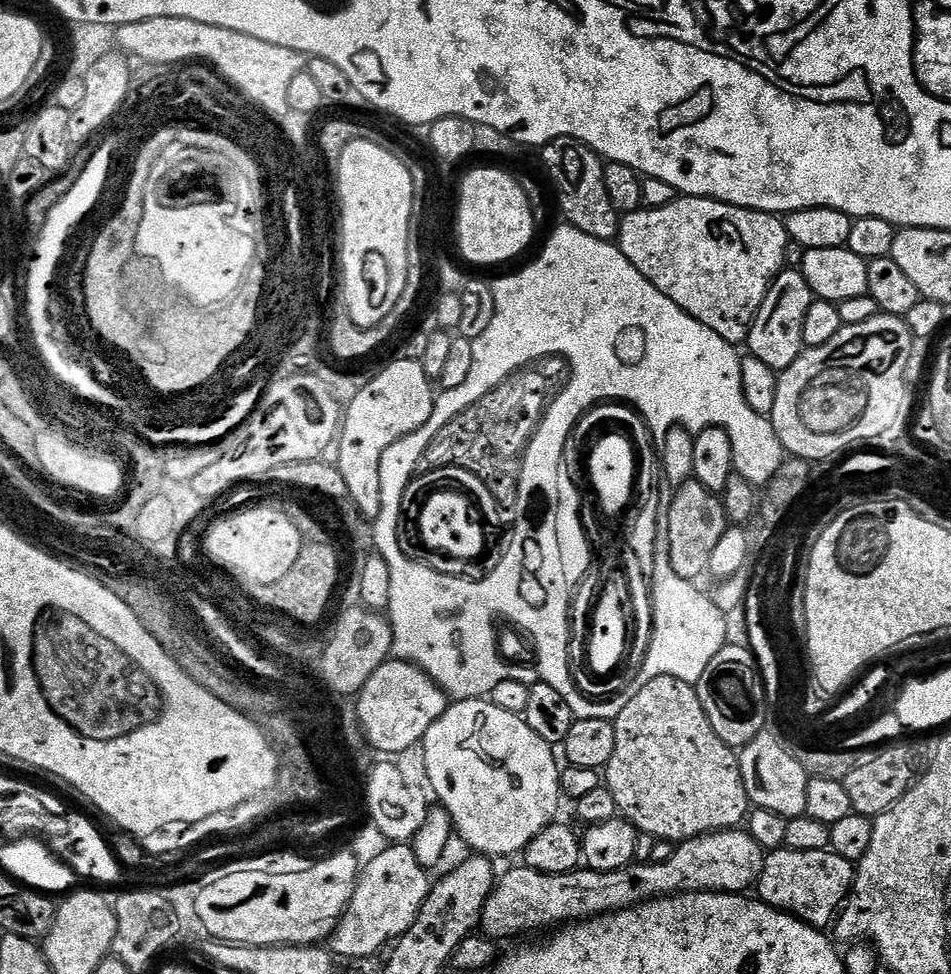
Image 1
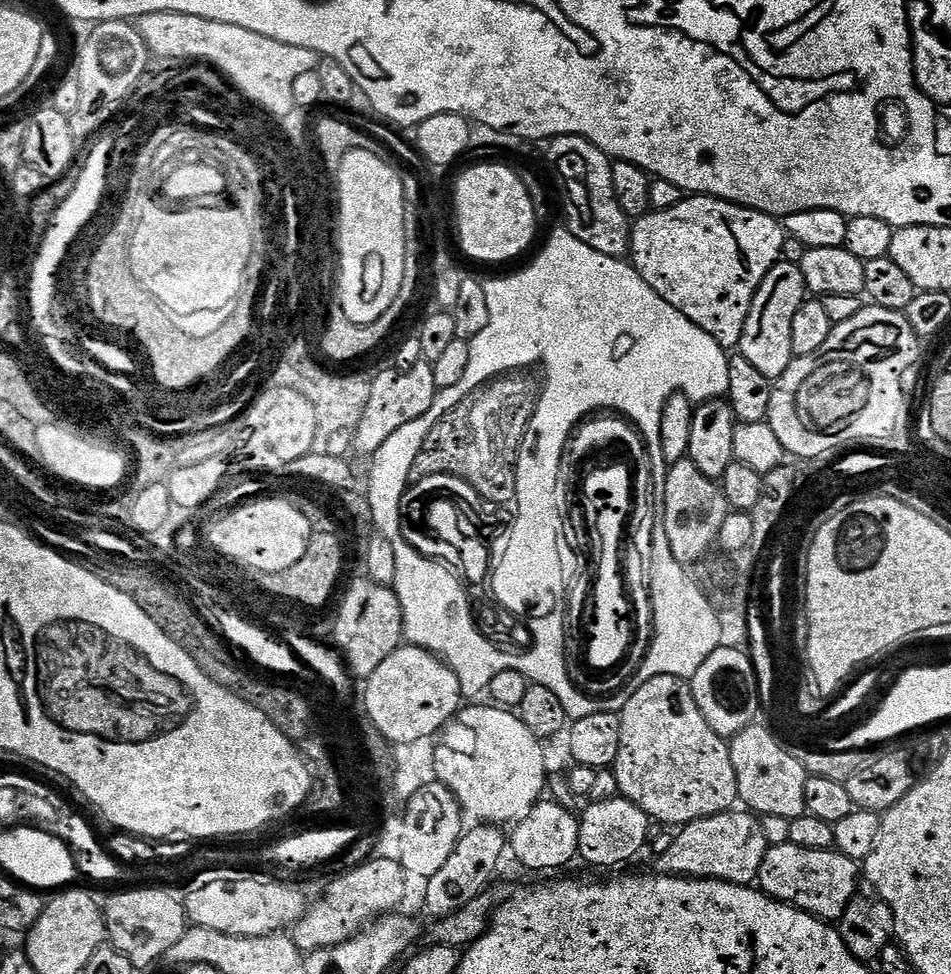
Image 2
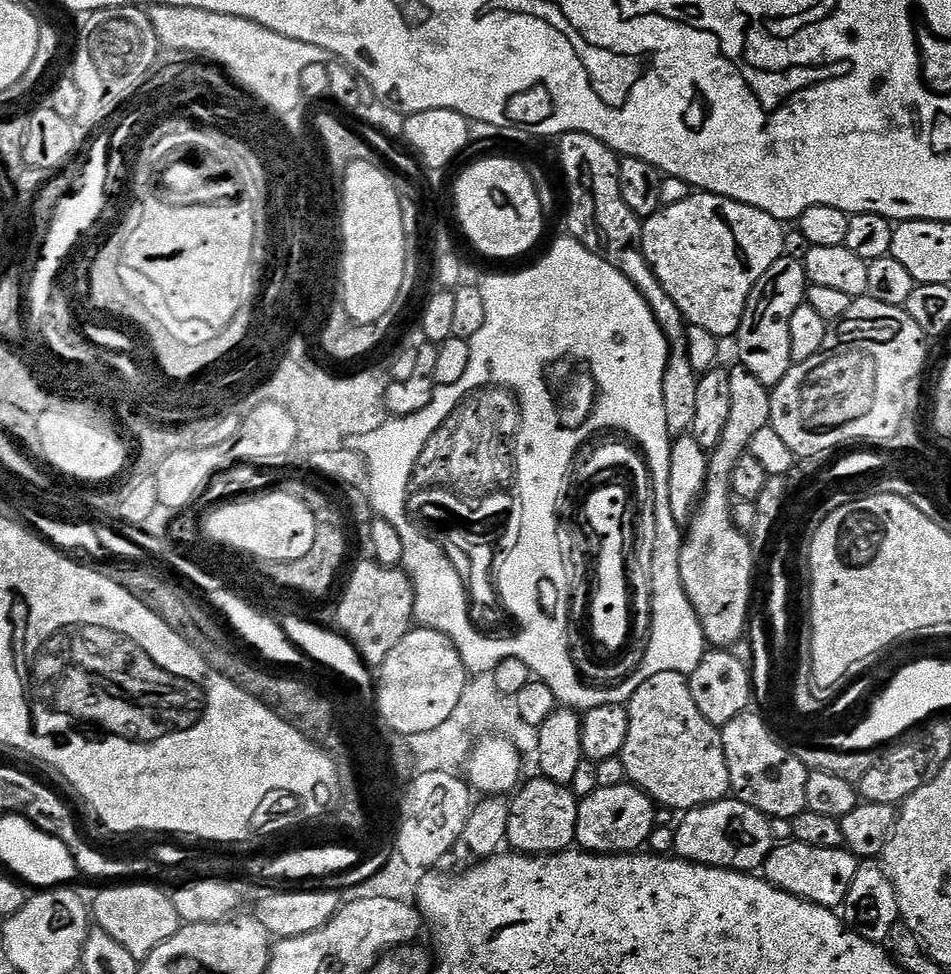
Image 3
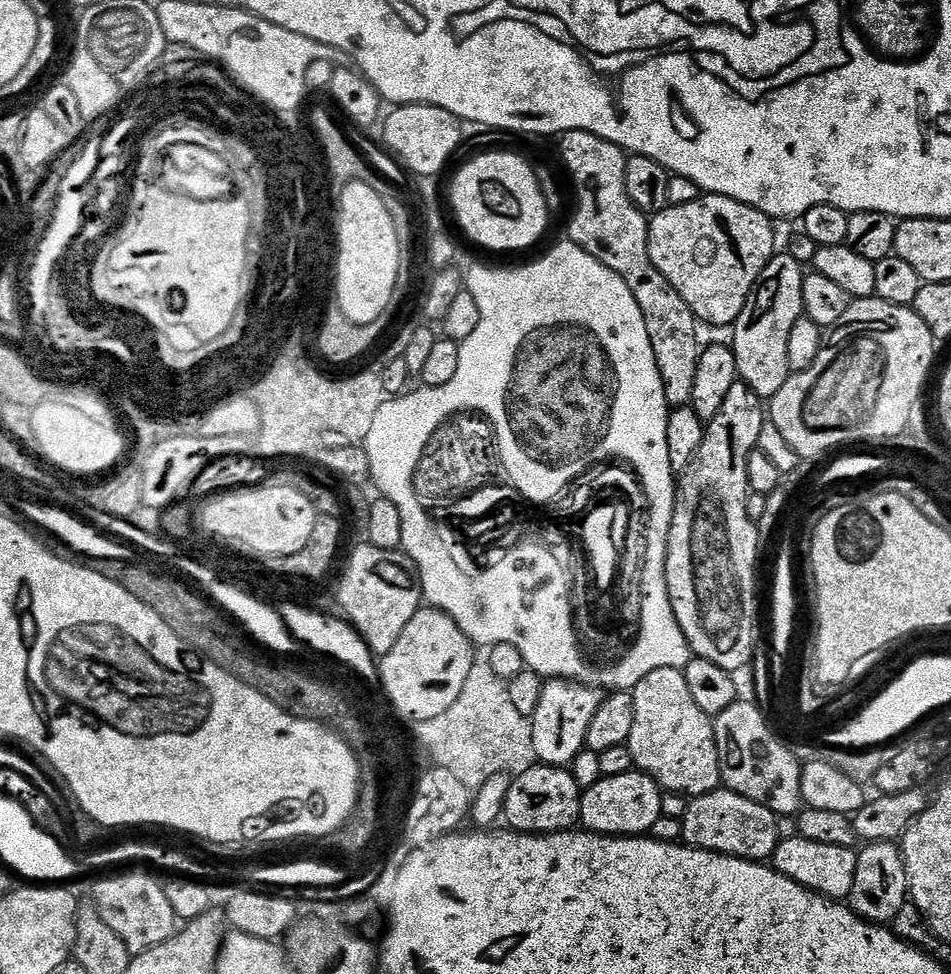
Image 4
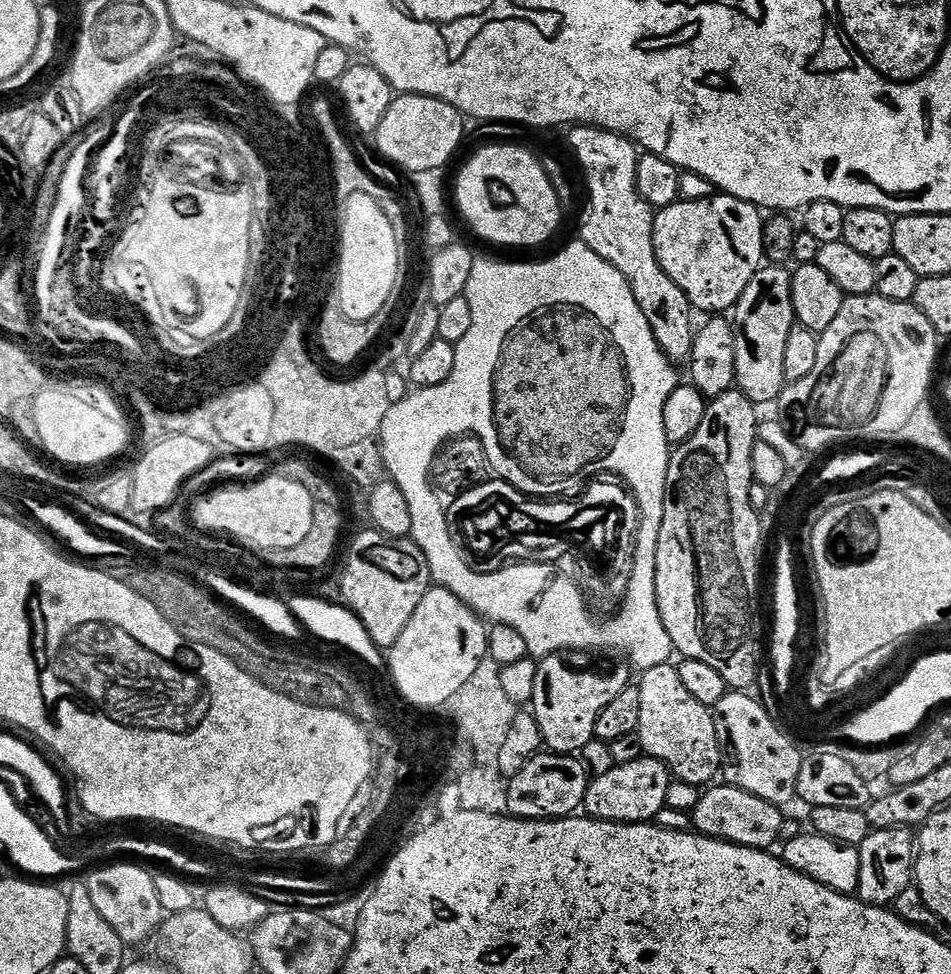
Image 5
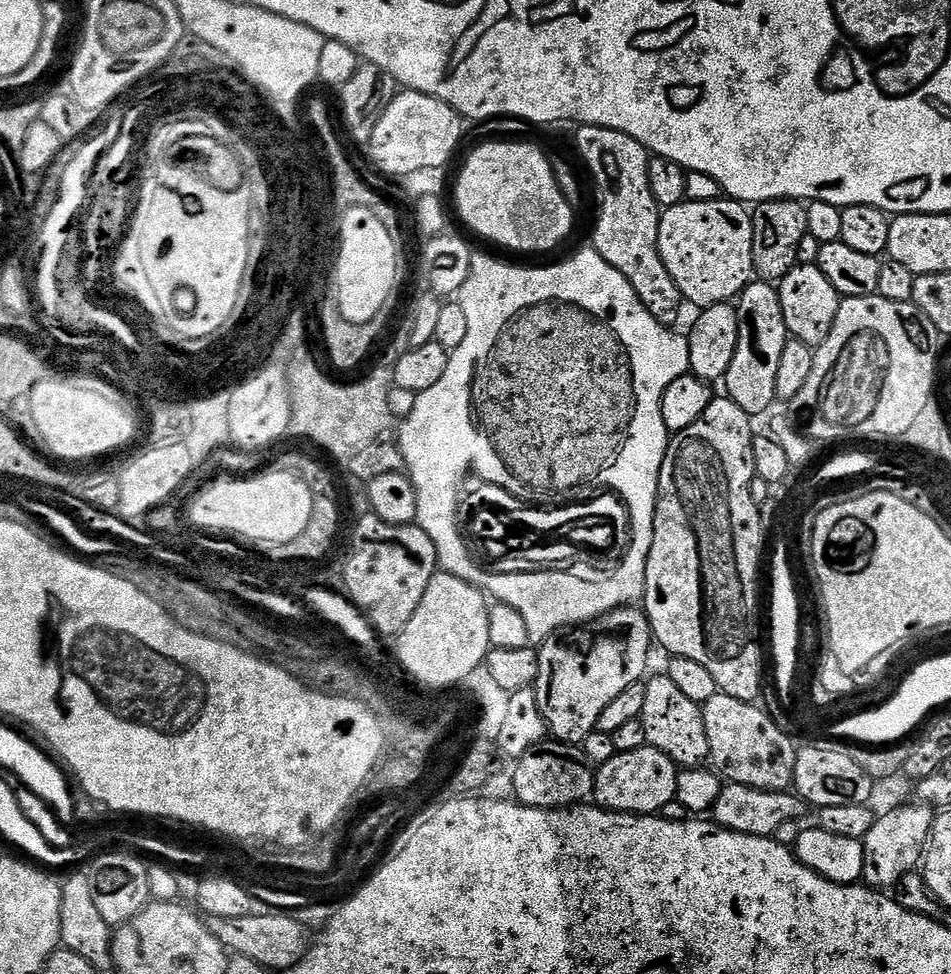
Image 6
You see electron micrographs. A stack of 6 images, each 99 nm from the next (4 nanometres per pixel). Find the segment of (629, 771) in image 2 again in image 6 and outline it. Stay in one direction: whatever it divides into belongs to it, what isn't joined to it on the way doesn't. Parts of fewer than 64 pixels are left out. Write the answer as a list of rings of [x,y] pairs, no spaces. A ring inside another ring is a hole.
[[[666,674],[650,680],[644,684],[646,703],[642,705],[639,718],[646,730],[648,744],[662,750],[662,754],[669,756],[681,769],[701,767],[709,759],[703,707],[690,702],[690,698],[686,698]]]

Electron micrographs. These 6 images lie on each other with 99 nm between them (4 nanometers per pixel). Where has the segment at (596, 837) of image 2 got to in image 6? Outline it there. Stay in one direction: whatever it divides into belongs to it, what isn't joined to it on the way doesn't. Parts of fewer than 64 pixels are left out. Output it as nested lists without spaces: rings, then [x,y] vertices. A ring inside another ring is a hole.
[[[651,746],[617,752],[610,762],[595,769],[595,803],[609,812],[631,812],[637,816],[663,813],[666,802],[676,798],[677,771],[678,766],[669,756]]]

